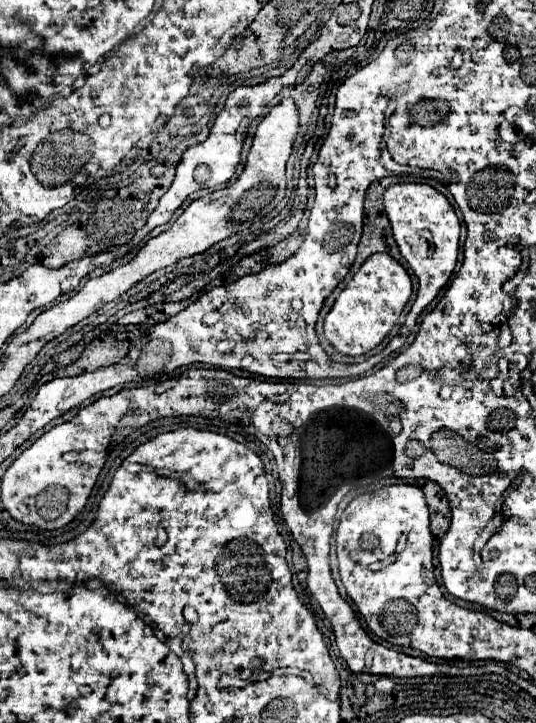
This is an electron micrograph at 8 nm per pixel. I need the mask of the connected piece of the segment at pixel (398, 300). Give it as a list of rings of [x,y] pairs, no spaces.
[[[387,253],[371,255],[353,275],[349,285],[337,297],[333,309],[325,317],[325,337],[345,355],[365,355],[377,347],[391,327],[397,323],[405,303],[413,291],[409,273]]]

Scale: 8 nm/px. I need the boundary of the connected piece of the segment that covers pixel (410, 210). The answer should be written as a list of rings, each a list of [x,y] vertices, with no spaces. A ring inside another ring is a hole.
[[[397,183],[387,187],[383,205],[393,229],[393,239],[399,245],[399,253],[409,263],[419,281],[417,299],[409,311],[409,319],[417,319],[421,311],[437,297],[455,269],[461,225],[447,197],[425,183]]]

